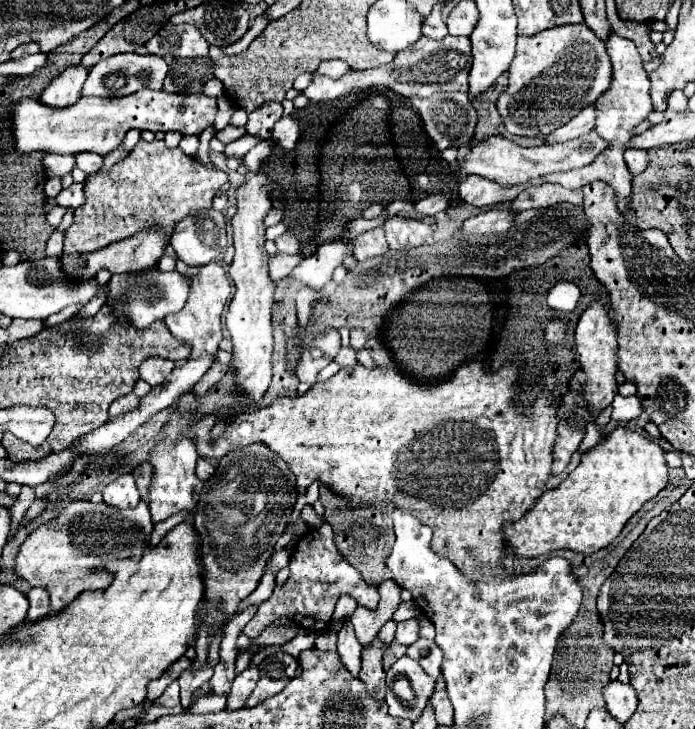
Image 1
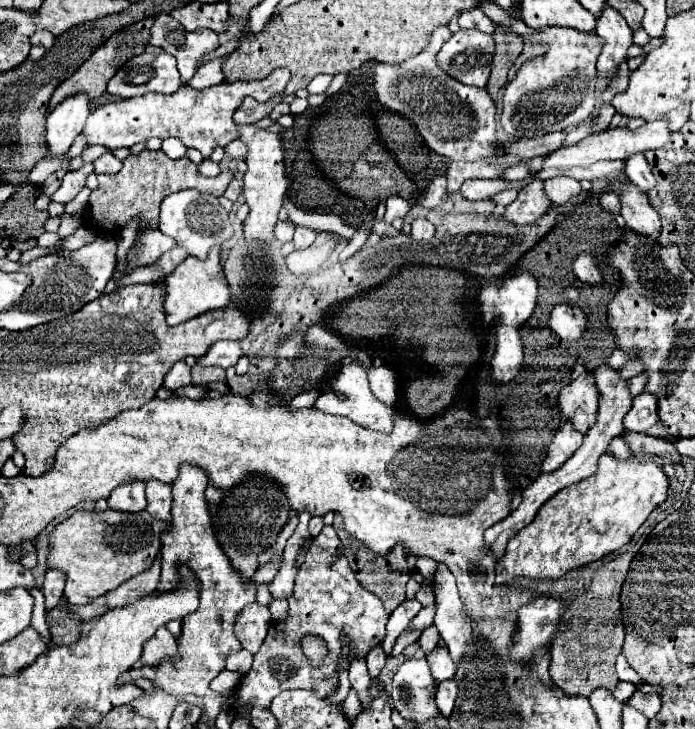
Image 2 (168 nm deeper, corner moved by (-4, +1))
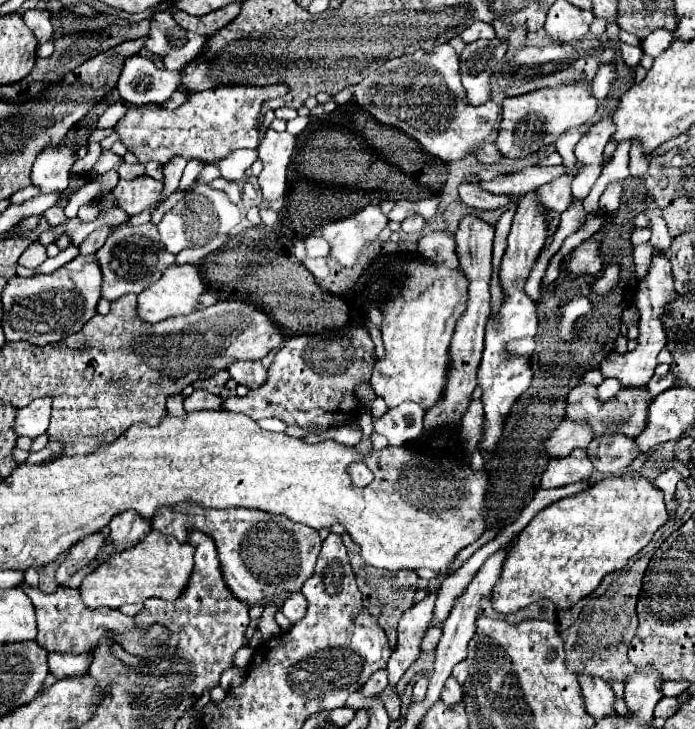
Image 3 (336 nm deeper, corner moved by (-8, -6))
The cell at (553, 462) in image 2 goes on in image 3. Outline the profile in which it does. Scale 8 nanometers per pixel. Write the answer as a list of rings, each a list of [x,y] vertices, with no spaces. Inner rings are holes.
[[[577,448],[563,458],[551,458],[541,480],[541,488],[559,488],[583,478],[589,478],[593,472],[591,458],[585,450]]]

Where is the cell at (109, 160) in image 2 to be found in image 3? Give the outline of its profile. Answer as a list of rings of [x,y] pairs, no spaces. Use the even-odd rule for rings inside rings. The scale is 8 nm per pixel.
[[[119,164],[117,166],[117,174],[119,174],[119,178],[125,178],[125,180],[131,180],[131,178],[137,178],[139,174],[145,174],[145,166],[143,164],[135,164],[135,166],[131,166],[131,164]]]

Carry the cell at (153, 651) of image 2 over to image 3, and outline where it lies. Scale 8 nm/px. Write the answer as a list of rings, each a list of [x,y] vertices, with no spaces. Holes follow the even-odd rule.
[[[21,582],[17,588],[23,590],[31,598],[31,602],[35,604],[37,644],[43,646],[47,652],[85,654],[85,652],[91,652],[99,644],[101,638],[113,638],[129,654],[137,654],[137,656],[145,658],[149,648],[169,642],[171,632],[163,624],[151,624],[149,628],[141,628],[141,626],[135,624],[133,616],[125,616],[119,610],[91,610],[91,608],[85,608],[85,604],[79,598],[77,588],[59,588],[53,594],[43,594],[39,588],[29,586],[27,582]]]

